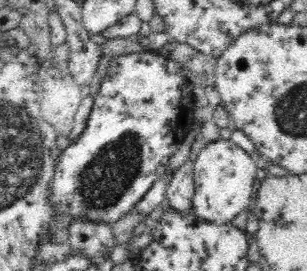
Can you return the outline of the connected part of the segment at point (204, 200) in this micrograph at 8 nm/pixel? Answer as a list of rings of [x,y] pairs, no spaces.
[[[217,139],[207,145],[199,145],[193,155],[194,163],[194,196],[192,196],[192,213],[200,217],[202,221],[212,223],[241,222],[248,202],[256,196],[258,179],[258,160],[248,154],[240,146],[236,145],[231,139]]]

